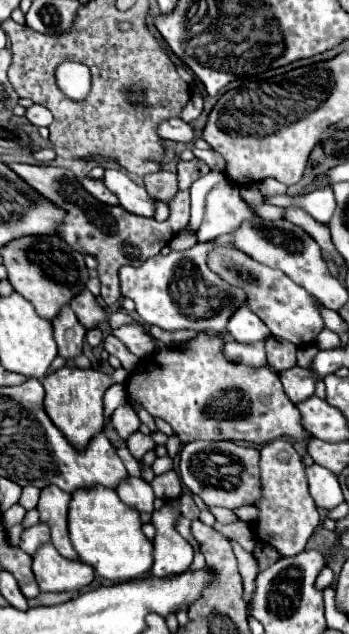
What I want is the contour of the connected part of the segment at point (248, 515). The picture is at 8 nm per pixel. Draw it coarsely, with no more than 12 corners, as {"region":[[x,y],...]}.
{"region":[[256,506],[234,510],[240,520],[254,526],[258,520]]}

